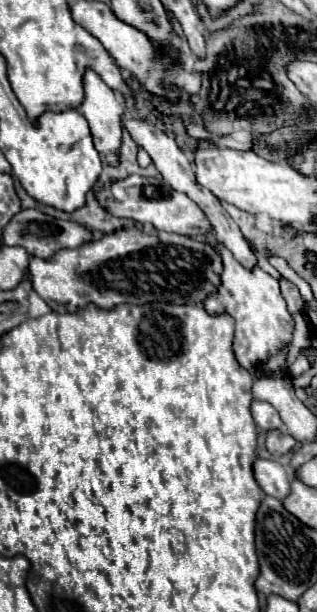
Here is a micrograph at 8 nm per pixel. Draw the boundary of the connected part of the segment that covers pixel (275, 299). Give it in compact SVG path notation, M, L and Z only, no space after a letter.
M217 244L215 250L219 252L223 260L223 272L221 272L221 284L219 288L209 294L203 302L205 310L211 314L227 312L235 318L235 342L233 350L239 360L239 364L247 370L263 362L267 356L277 354L281 344L291 342L293 334L293 318L287 312L287 306L283 302L283 296L279 292L279 282L263 272L259 266L253 266L247 270L241 262L233 258L233 254L223 246Z

